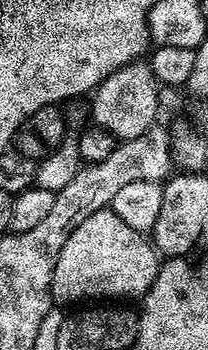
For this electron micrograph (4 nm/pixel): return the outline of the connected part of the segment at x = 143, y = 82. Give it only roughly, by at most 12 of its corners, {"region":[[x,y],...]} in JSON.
{"region":[[148,63],[97,85],[92,123],[118,141],[154,127],[159,83]]}

